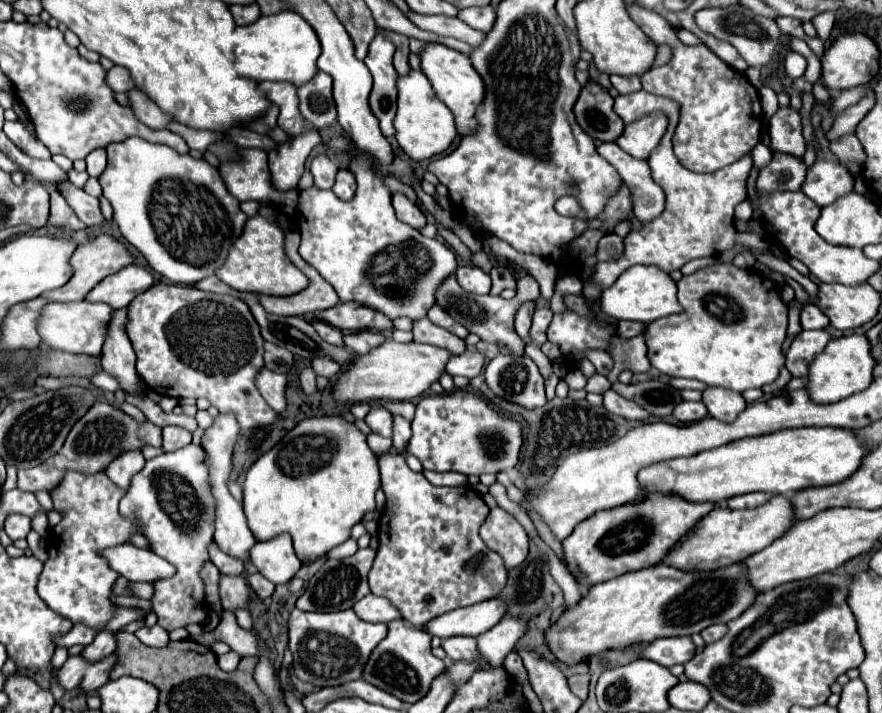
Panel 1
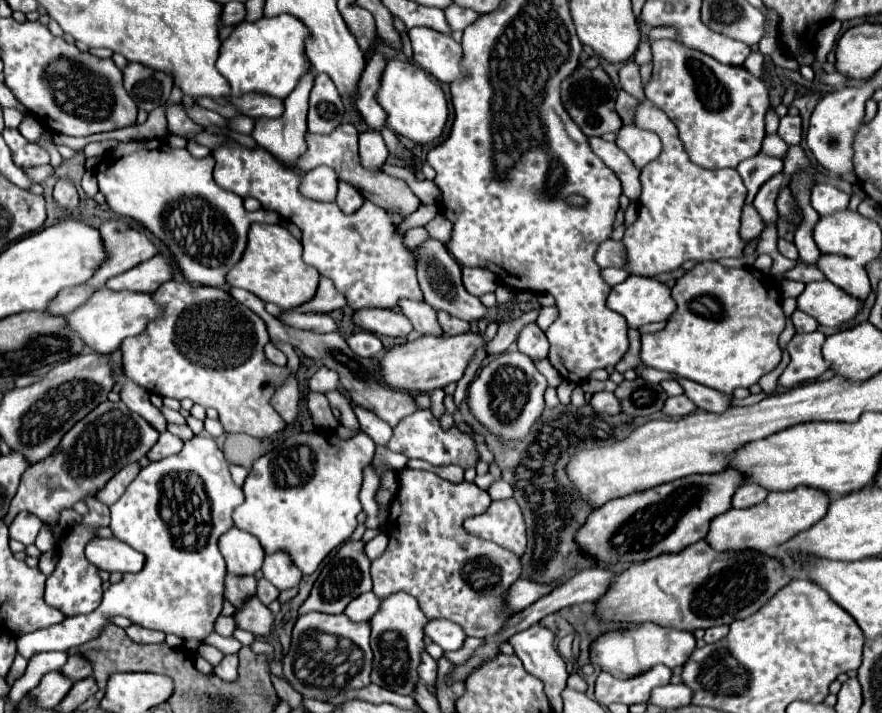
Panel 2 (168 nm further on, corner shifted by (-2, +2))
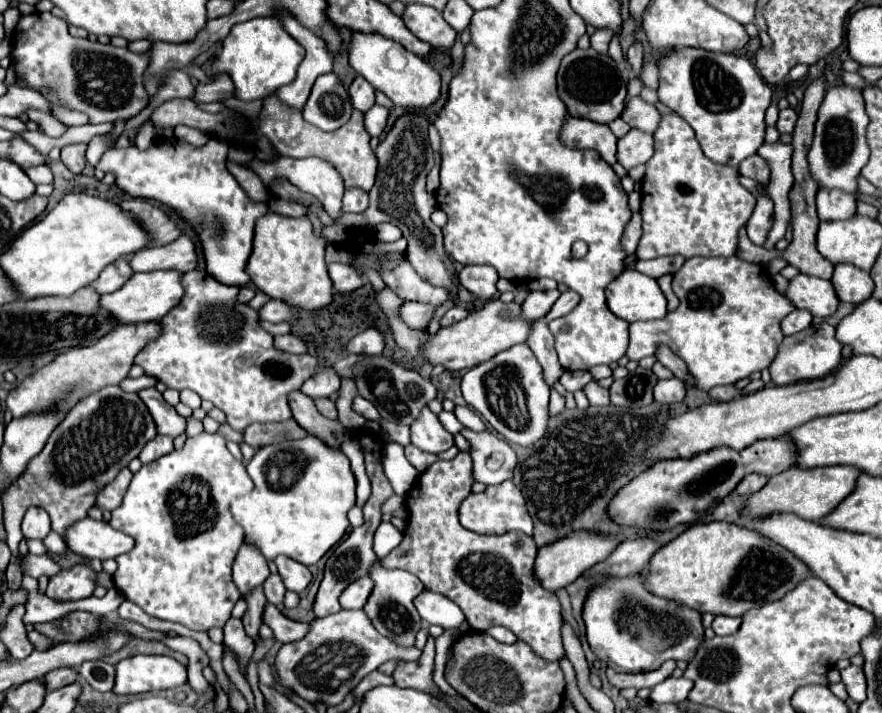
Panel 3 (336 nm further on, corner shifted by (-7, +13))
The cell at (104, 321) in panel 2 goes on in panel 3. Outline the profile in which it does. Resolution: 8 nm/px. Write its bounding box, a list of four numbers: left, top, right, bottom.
[100,269,184,325]

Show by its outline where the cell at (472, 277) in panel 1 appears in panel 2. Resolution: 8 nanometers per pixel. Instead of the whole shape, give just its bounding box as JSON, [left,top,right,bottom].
[463,268,499,296]

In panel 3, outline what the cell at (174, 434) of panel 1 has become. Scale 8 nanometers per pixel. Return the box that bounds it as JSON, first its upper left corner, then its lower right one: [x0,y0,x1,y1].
[138,435,174,465]

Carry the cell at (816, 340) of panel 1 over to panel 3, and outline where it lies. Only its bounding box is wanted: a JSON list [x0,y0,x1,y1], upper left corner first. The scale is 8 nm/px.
[770,323,842,385]

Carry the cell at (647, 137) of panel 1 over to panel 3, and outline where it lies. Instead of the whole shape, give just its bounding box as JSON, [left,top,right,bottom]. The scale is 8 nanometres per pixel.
[616,129,654,171]

